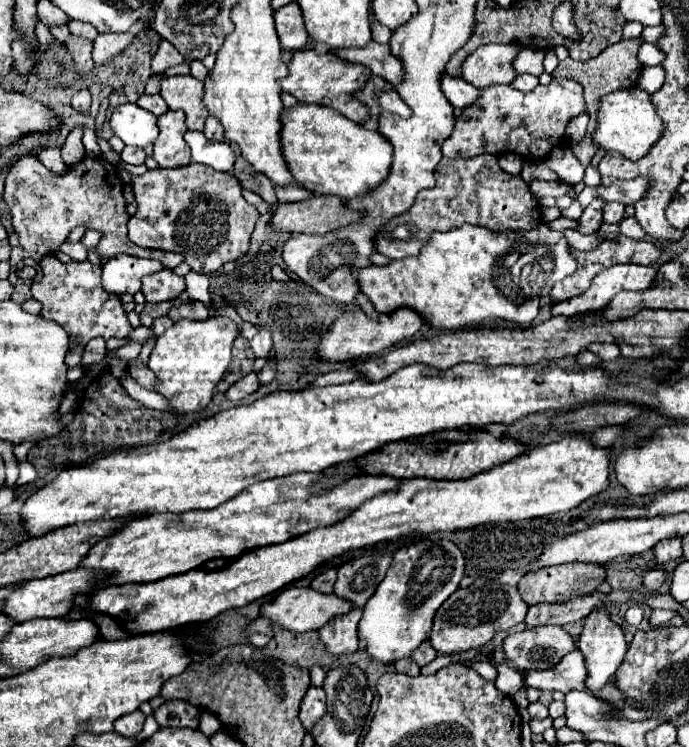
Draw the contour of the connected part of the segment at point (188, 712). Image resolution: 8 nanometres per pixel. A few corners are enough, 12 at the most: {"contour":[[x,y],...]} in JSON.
{"contour":[[165,700],[159,726],[197,728],[199,708],[185,700]]}

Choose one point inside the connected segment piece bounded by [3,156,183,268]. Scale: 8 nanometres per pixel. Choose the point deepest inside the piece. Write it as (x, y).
(45, 207)

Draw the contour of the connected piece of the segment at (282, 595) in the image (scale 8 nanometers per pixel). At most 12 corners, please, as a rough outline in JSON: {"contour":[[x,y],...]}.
{"contour":[[285,588],[261,616],[291,632],[317,630],[351,610],[335,594]]}

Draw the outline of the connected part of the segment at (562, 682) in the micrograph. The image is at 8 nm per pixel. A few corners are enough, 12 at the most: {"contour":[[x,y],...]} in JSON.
{"contour":[[583,654],[563,656],[549,670],[525,672],[531,688],[585,690]]}

